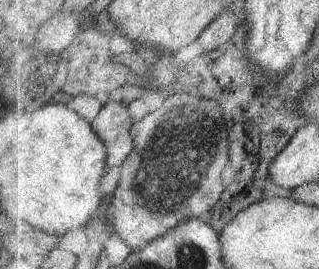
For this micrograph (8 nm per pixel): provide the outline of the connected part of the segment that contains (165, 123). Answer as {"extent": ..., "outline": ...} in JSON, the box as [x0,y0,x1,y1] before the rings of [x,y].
{"extent":[92,91,231,250],"outline":[[[174,91],[165,97],[160,108],[138,121],[132,117],[128,105],[109,101],[104,104],[92,125],[108,146],[108,167],[121,166],[117,188],[107,199],[111,203],[109,218],[112,234],[119,233],[132,250],[148,245],[149,241],[189,219],[209,213],[219,202],[225,190],[221,174],[229,164],[231,142],[223,120],[223,110],[215,100]]]}

